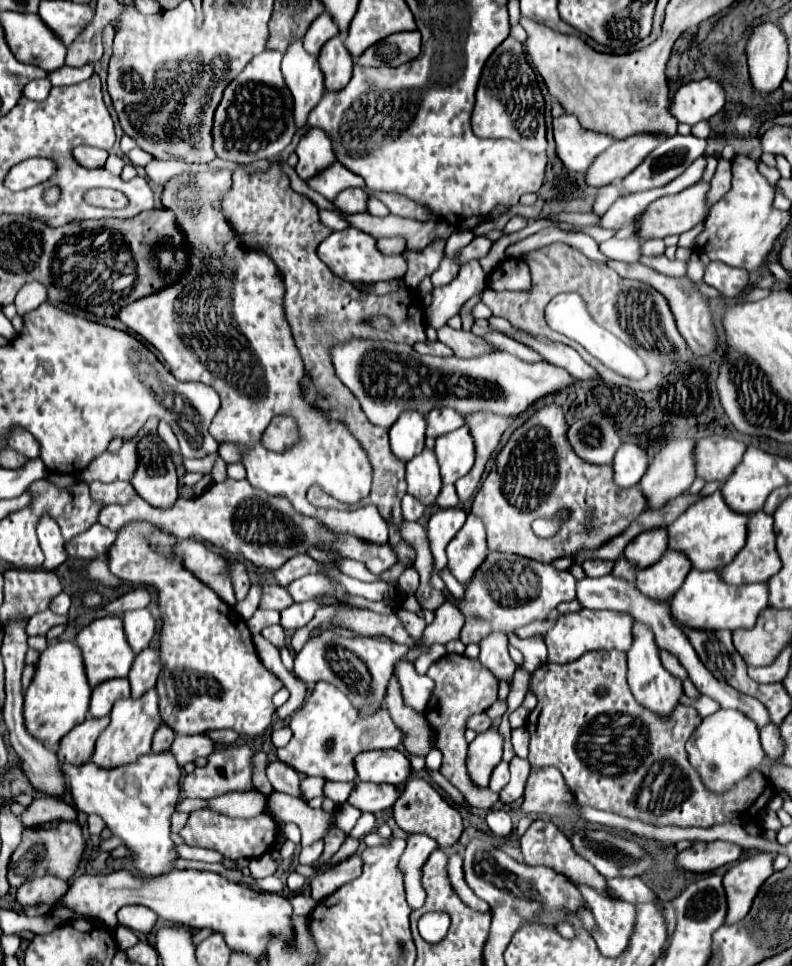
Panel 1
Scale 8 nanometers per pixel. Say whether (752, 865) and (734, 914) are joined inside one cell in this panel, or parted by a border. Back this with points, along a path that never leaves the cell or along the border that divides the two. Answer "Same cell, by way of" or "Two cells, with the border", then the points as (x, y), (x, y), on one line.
Same cell, by way of (741, 902)

